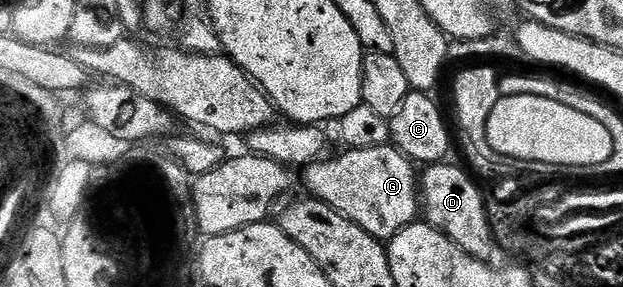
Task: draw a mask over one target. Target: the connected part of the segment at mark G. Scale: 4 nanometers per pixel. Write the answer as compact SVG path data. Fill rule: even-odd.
M392 145L343 151L341 157L333 161L323 159L316 163L310 163L304 170L305 183L310 190L309 193L316 200L334 208L343 217L355 221L355 225L359 225L364 231L382 241L394 239L404 227L418 222L419 171L413 160Z

